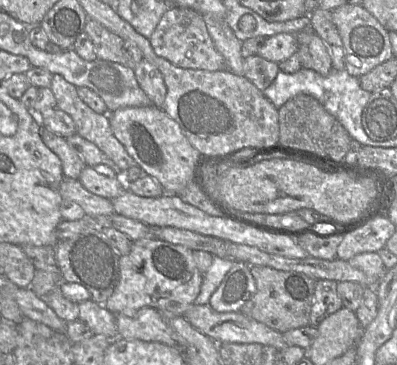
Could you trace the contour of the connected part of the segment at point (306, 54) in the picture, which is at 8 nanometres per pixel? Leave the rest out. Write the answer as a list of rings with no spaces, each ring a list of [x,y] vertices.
[[[311,26],[296,35],[302,68],[327,76],[332,70],[332,58],[324,41]]]

